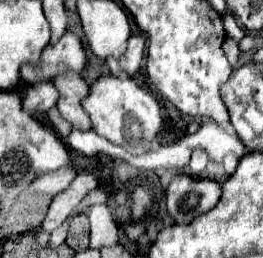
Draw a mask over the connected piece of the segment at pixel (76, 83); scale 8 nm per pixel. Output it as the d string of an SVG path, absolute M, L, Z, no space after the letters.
M67 74L67 78L55 78L55 88L59 90L59 104L57 110L61 112L61 116L75 128L87 132L91 130L91 120L87 116L87 112L83 110L83 100L87 98L87 84L83 82L81 76L77 74Z

